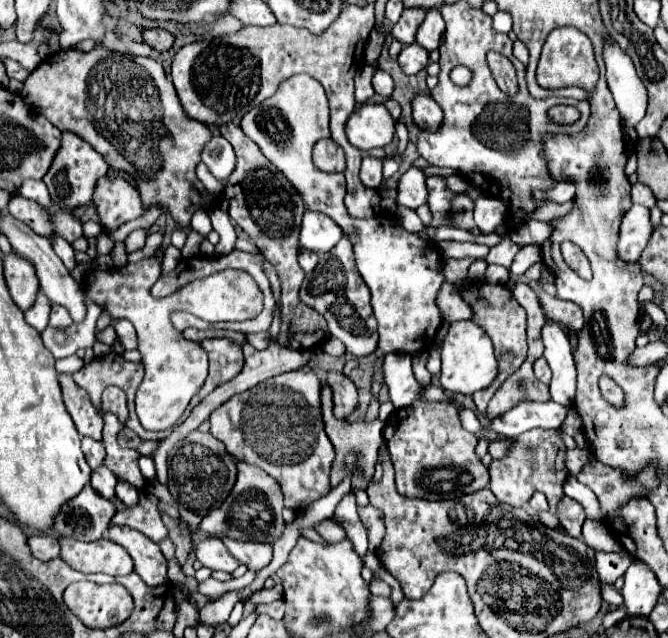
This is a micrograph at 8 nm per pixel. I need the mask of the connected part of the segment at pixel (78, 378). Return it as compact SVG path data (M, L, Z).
M108 353L102 357L94 357L92 363L84 365L80 371L76 371L74 381L90 395L90 401L96 408L100 408L101 405L100 390L104 390L110 385L124 389L124 393L128 395L128 407L130 407L130 419L126 425L132 431L136 431L142 439L160 441L164 437L162 433L152 433L152 431L142 429L142 425L134 413L134 393L142 381L142 365L140 363L130 363L118 353Z

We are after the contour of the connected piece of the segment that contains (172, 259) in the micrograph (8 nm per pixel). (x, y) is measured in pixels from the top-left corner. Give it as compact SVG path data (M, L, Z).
M168 247L166 251L164 251L164 261L162 261L162 271L164 273L170 273L170 271L174 271L176 269L176 265L178 265L178 261L180 261L180 249L176 249L176 247Z

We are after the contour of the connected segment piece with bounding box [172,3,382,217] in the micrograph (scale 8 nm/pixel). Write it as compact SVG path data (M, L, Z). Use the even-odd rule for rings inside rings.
M344 3L340 17L328 27L328 31L324 31L322 35L316 35L316 37L306 29L296 29L296 27L278 25L278 23L272 27L242 27L238 33L232 33L232 35L222 35L222 37L194 41L194 43L184 45L172 61L172 81L174 81L174 87L178 91L178 97L180 97L180 103L186 111L186 115L204 125L224 125L224 123L232 121L234 117L242 117L248 109L252 109L252 107L260 105L264 99L272 97L276 93L278 85L292 75L308 73L310 77L320 81L328 95L330 119L332 119L330 121L332 139L338 145L342 145L346 151L346 163L348 163L348 167L346 167L346 181L348 181L346 207L348 207L348 213L352 213L352 217L374 217L380 213L382 197L378 191L368 189L368 187L364 187L364 183L360 183L358 171L360 171L360 161L362 161L364 153L360 149L352 147L344 135L346 119L354 111L354 75L358 73L360 65L364 63L364 43L372 31L372 27L374 27L374 5L356 7L350 3Z

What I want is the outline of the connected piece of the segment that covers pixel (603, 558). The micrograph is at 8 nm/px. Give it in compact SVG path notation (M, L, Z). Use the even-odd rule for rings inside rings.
M598 551L596 553L596 565L598 565L598 575L602 583L614 583L618 577L624 575L628 565L632 563L632 557L626 551Z

